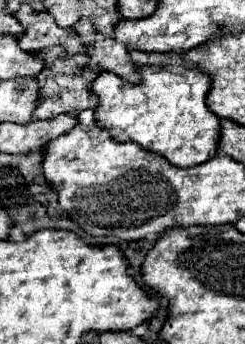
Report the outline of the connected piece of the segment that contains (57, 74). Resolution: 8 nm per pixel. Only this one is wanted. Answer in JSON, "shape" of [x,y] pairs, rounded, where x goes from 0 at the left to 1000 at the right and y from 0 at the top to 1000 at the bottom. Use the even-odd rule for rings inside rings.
{"shape":[[[318,154],[318,160],[294,160],[278,172],[245,172],[229,177],[212,195],[180,195],[163,206],[163,218],[147,224],[155,235],[155,253],[163,253],[163,270],[155,270],[155,299],[147,299],[147,317],[139,317],[139,346],[220,346],[237,340],[245,328],[278,328],[278,334],[318,334],[327,323],[343,317],[384,317],[400,288],[392,276],[376,270],[376,235],[392,230],[392,206],[359,206],[351,195],[335,201],[335,183],[351,177],[351,160]],[[286,206],[335,206],[335,218],[286,218]],[[204,253],[212,276],[180,276],[180,259]]]}

